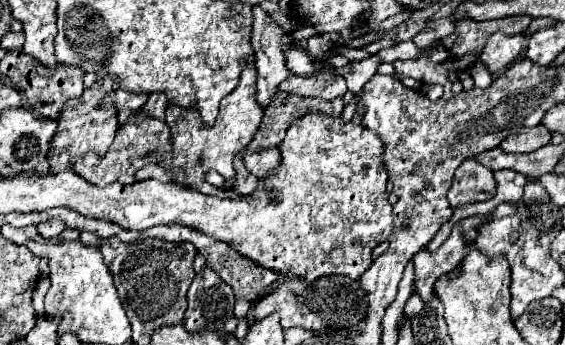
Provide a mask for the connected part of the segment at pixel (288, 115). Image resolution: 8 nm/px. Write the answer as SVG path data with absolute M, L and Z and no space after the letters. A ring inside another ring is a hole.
M277 92L273 96L273 102L269 102L269 106L263 108L263 120L261 120L253 140L247 144L245 150L279 146L277 142L281 142L281 138L285 136L287 126L299 116L305 116L309 112L339 116L341 110L343 110L341 98L337 98L335 104L333 104L333 102L323 102L323 100L317 100L317 98L304 98L295 96L295 94ZM269 136L275 138L275 140L271 140L273 144L269 144Z

